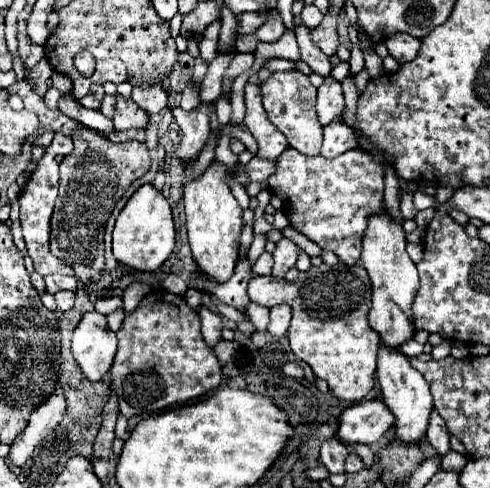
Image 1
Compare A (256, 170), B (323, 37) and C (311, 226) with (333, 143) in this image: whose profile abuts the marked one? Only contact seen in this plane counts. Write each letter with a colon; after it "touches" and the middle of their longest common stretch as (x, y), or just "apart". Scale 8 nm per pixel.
A: apart
B: apart
C: touches (339, 154)

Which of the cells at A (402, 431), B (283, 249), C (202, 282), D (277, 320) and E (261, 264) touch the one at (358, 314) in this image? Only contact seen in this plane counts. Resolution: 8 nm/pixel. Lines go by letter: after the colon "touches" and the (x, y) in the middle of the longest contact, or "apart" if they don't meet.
A: touches (376, 361)
B: touches (276, 277)
C: touches (246, 289)
D: touches (291, 314)
E: touches (261, 275)

